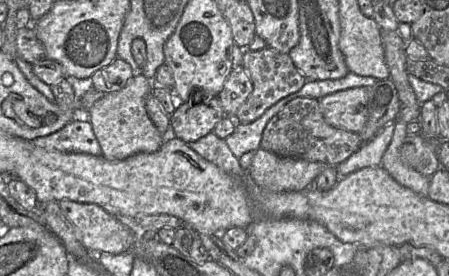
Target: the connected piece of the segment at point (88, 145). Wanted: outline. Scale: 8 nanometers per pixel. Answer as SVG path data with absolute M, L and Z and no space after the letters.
M78 116L62 129L32 140L47 151L62 153L85 153L102 156L100 145L86 116Z

